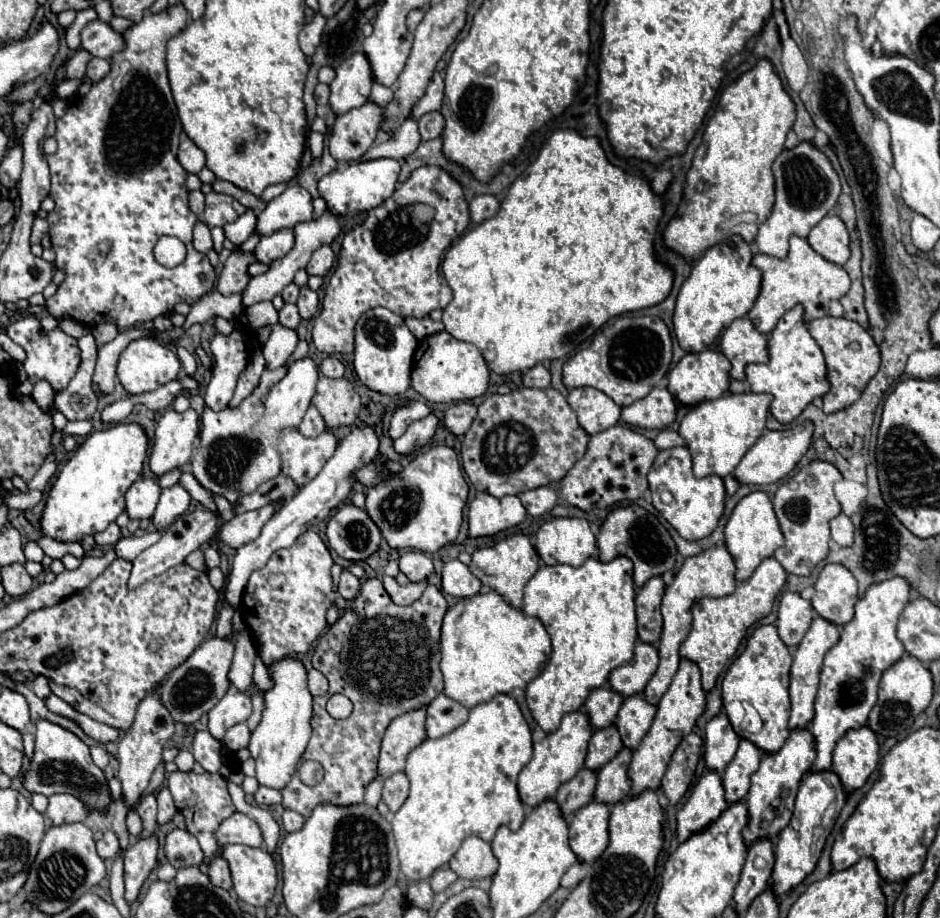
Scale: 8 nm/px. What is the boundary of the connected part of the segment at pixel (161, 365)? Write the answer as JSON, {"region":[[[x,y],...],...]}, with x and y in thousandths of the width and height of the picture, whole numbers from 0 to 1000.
{"region":[[[145,369],[130,382],[123,404],[130,422],[138,430],[149,430],[149,428],[166,426],[170,419],[185,415],[191,404],[191,393],[189,393],[189,387],[179,376],[164,369]]]}

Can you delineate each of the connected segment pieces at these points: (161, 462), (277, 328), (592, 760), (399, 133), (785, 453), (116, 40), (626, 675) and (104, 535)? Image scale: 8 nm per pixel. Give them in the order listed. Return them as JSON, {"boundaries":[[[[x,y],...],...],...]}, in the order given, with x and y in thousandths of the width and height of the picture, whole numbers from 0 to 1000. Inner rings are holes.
{"boundaries":[[[[177,446],[170,454],[164,472],[164,485],[160,493],[160,513],[166,520],[183,511],[196,509],[204,498],[204,487],[211,476],[211,452],[206,446],[187,450]]],[[[294,352],[289,356],[287,369],[279,378],[279,385],[281,385],[281,391],[283,391],[283,402],[296,402],[296,400],[304,398],[315,374],[317,374],[315,361],[302,358],[298,352]]],[[[653,790],[647,792],[647,794],[632,796],[630,805],[628,805],[628,812],[626,812],[623,836],[630,838],[630,840],[636,840],[649,827],[653,827],[660,816],[662,816],[662,807],[660,807],[660,798]]],[[[432,130],[417,149],[409,149],[391,162],[391,167],[385,173],[402,173],[402,171],[417,171],[417,173],[430,173],[447,156],[447,145],[445,145],[445,134],[440,130]]],[[[855,459],[853,463],[834,467],[834,469],[813,469],[813,474],[796,489],[796,493],[789,498],[789,502],[781,511],[783,524],[791,528],[817,528],[817,526],[830,524],[847,509],[847,504],[860,491],[864,472],[866,472],[866,463],[862,459]]],[[[100,21],[87,32],[87,53],[94,53],[100,62],[117,64],[121,58],[134,51],[130,36],[121,34],[115,25]]],[[[679,698],[674,707],[674,716],[668,724],[655,727],[649,733],[649,751],[670,759],[670,757],[681,757],[689,744],[689,740],[696,735],[700,727],[700,709],[698,705]]],[[[117,570],[109,581],[100,583],[100,589],[104,596],[115,596],[115,594],[123,594],[123,589],[128,587],[128,574],[123,570]]]]}

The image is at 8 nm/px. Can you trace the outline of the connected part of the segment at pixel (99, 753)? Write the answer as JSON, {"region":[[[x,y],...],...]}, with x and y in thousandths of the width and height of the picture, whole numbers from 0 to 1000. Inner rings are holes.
{"region":[[[100,812],[100,814],[96,814],[96,822],[98,822],[100,831],[102,831],[106,838],[111,838],[111,836],[115,833],[115,827],[117,827],[117,822],[113,820],[113,816],[111,816],[109,812]]]}

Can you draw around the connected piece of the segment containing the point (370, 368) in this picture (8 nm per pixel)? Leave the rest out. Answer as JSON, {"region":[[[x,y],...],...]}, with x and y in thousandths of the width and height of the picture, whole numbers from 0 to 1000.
{"region":[[[411,334],[389,339],[379,352],[377,369],[377,404],[391,424],[409,430],[426,430],[436,422],[438,385],[445,369],[436,363],[426,343]]]}

